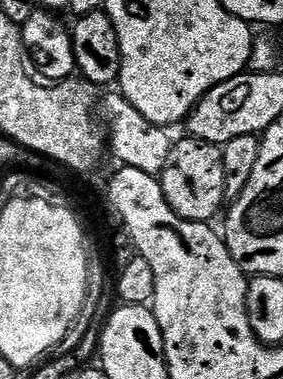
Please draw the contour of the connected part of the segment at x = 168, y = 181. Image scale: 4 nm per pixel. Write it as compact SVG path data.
M184 139L172 146L165 160L165 164L159 170L159 184L163 195L164 202L173 210L177 216L185 221L200 221L202 223L212 222L212 217L216 215L217 208L221 205L221 192L225 189L223 181L224 170L221 166L220 158L215 154L214 146L206 145L196 139Z

